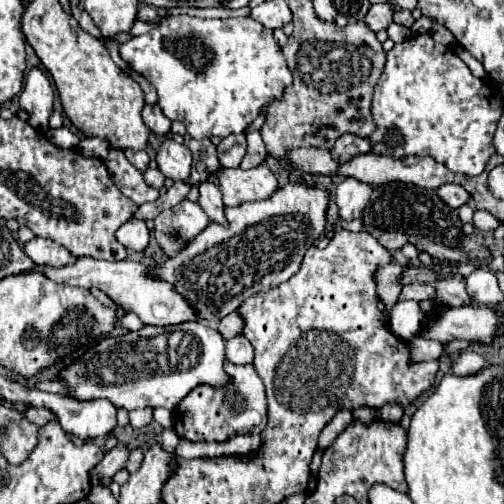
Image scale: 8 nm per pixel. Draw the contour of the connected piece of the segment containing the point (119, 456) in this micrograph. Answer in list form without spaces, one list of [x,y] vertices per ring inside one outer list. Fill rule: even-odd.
[[[119,442],[113,450],[109,450],[107,454],[105,454],[105,458],[93,468],[93,472],[91,472],[91,482],[93,484],[99,484],[99,478],[103,478],[103,476],[113,476],[115,472],[119,472],[119,470],[123,470],[125,468],[125,464],[127,464],[127,458],[129,458],[129,446],[127,444],[123,444],[123,442]]]

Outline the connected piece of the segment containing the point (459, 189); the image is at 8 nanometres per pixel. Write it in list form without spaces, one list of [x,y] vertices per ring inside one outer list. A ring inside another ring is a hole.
[[[443,184],[441,188],[437,188],[437,194],[451,208],[459,208],[461,204],[467,204],[467,200],[469,200],[467,190],[463,186],[459,186],[459,184]]]

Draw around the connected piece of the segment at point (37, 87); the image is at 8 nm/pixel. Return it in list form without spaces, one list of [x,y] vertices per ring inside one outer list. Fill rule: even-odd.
[[[33,68],[25,78],[23,92],[19,96],[21,108],[29,114],[29,124],[37,132],[49,132],[49,116],[53,112],[53,90],[47,76]]]

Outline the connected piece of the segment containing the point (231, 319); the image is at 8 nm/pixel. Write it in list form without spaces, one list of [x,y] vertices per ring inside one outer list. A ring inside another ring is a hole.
[[[237,312],[225,316],[221,322],[219,322],[219,334],[223,336],[223,340],[231,340],[233,336],[239,336],[241,330],[243,330],[243,320],[239,318]]]

